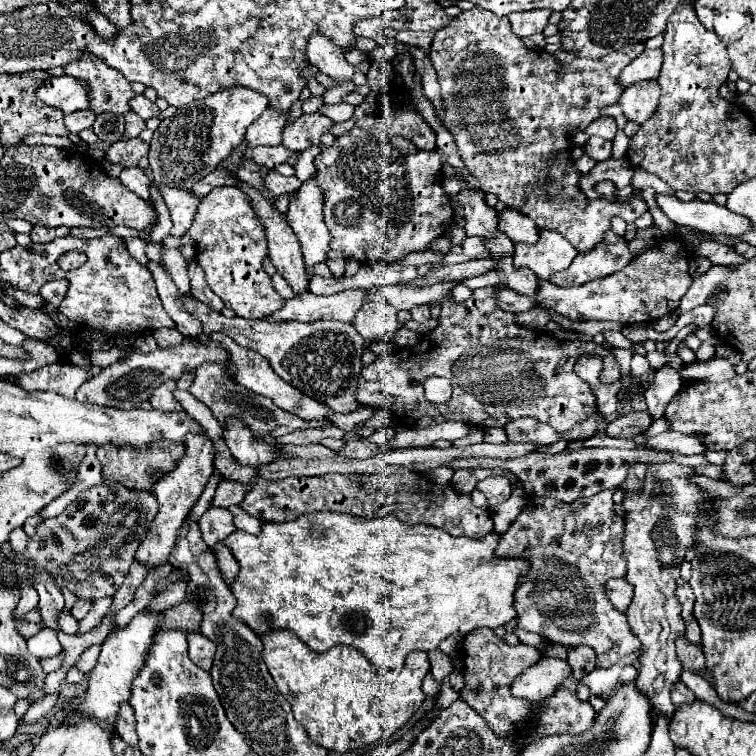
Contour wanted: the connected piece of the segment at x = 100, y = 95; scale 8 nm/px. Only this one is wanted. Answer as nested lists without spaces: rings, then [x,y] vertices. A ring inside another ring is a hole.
[[[84,52],[80,58],[62,66],[62,70],[84,84],[92,112],[128,114],[132,110],[128,102],[136,96],[136,92],[130,88],[130,82],[122,76],[122,72],[108,68],[104,60]]]

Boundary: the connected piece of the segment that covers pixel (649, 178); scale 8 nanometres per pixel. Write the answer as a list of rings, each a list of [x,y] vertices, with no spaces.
[[[634,170],[634,176],[632,176],[632,186],[636,186],[636,188],[644,188],[644,186],[662,188],[662,184],[664,184],[664,182],[662,182],[662,180],[660,180],[656,174]]]

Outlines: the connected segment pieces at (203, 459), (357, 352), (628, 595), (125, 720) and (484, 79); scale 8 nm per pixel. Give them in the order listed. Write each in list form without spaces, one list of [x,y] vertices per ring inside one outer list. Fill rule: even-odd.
[[[188,436],[188,440],[184,440],[184,446],[186,446],[186,454],[176,462],[176,468],[172,472],[168,472],[160,482],[154,484],[154,494],[160,502],[160,512],[150,526],[148,538],[136,550],[136,560],[140,564],[144,564],[148,570],[158,568],[158,564],[168,562],[168,556],[176,546],[176,532],[180,530],[188,512],[196,504],[198,496],[202,494],[208,478],[214,474],[214,462],[212,462],[214,460],[214,444],[210,438]]]
[[[180,296],[180,302],[186,312],[196,316],[202,322],[202,328],[206,334],[212,332],[224,332],[234,342],[238,342],[244,348],[256,350],[258,354],[266,356],[274,368],[274,372],[304,392],[310,398],[316,398],[318,402],[326,404],[334,412],[348,414],[360,408],[360,402],[356,400],[356,388],[358,388],[358,376],[362,370],[362,354],[366,348],[370,348],[376,342],[386,340],[364,340],[356,328],[352,328],[350,322],[334,322],[334,320],[316,320],[316,322],[278,322],[270,324],[266,320],[246,320],[240,316],[226,318],[220,312],[208,308],[196,298]]]
[[[624,578],[608,580],[606,596],[616,610],[624,612],[624,608],[628,608],[628,600],[632,600],[632,584],[628,584]]]
[[[128,702],[120,704],[120,716],[116,716],[116,732],[122,736],[122,740],[130,746],[138,744],[136,738],[136,720],[134,720],[134,712],[132,706]]]
[[[484,8],[466,10],[448,28],[438,30],[430,46],[430,60],[436,68],[446,104],[442,124],[454,136],[464,164],[470,174],[478,178],[484,192],[492,192],[498,200],[506,202],[508,208],[524,212],[538,228],[562,234],[578,252],[588,252],[602,240],[604,232],[610,228],[612,216],[622,216],[630,224],[646,212],[646,202],[638,196],[632,196],[626,204],[588,200],[576,186],[580,174],[574,170],[574,162],[570,158],[570,136],[576,128],[584,130],[592,120],[596,120],[600,110],[618,102],[624,92],[618,84],[618,76],[642,52],[644,44],[640,42],[624,46],[622,50],[598,60],[576,58],[572,64],[564,66],[546,50],[526,48],[512,32],[508,18],[500,18]]]

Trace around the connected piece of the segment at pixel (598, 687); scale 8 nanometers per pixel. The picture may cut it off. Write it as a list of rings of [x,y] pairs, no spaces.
[[[636,651],[624,656],[622,662],[614,664],[614,666],[608,668],[608,670],[600,670],[600,668],[596,668],[596,670],[592,670],[592,672],[588,674],[588,678],[584,676],[584,680],[580,680],[580,682],[588,684],[590,690],[592,690],[592,694],[596,694],[596,696],[600,696],[600,694],[610,694],[610,692],[616,688],[616,684],[618,684],[620,670],[622,670],[626,664],[632,664],[634,660],[638,659],[639,654],[640,651]]]

